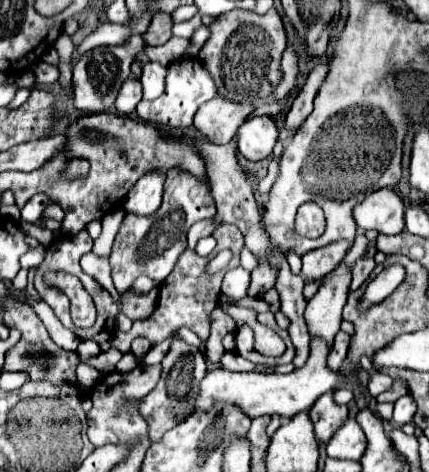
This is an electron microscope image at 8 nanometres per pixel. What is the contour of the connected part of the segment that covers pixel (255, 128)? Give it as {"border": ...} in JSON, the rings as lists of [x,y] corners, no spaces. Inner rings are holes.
{"border":[[[269,115],[251,117],[243,121],[237,129],[239,153],[249,161],[261,161],[273,151],[277,143],[277,135],[279,133],[273,117]]]}

